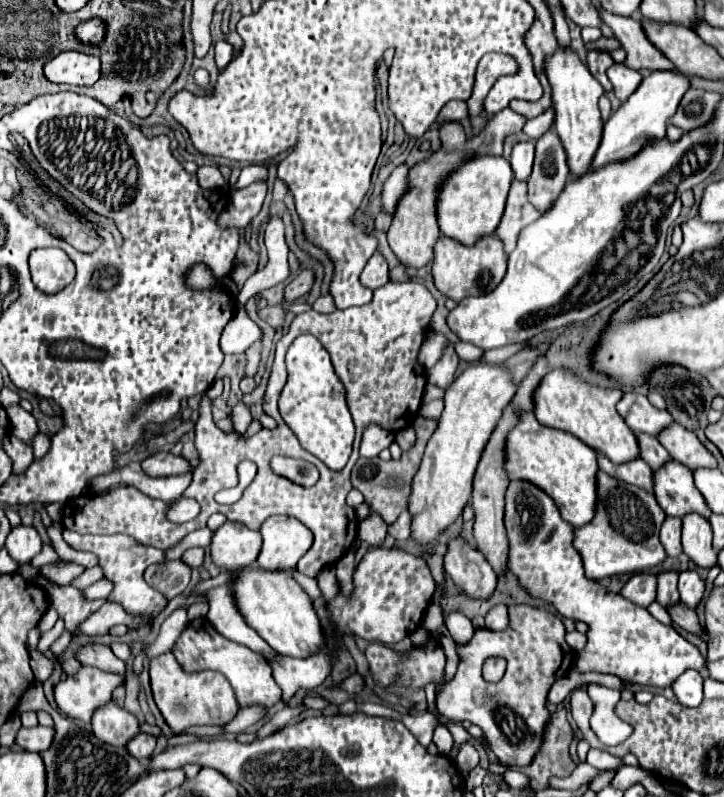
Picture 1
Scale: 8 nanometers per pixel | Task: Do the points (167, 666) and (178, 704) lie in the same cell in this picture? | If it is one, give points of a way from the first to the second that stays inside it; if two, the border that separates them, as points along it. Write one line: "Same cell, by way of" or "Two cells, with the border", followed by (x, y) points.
Same cell, by way of (169, 685)

